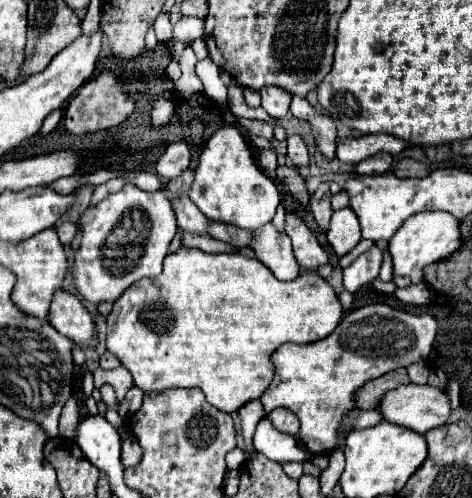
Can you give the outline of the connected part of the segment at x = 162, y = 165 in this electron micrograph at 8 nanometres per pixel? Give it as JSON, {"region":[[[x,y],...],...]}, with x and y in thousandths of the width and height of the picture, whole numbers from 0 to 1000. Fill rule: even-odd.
{"region":[[[390,285],[360,289],[331,325],[331,345],[352,361],[373,361],[403,333],[403,301]]]}

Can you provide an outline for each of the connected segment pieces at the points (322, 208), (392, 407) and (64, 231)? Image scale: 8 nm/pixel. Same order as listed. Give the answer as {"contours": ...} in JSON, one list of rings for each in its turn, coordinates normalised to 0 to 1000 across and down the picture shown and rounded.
{"contours":[[[[678,369],[674,382],[657,394],[657,422],[661,422],[665,442],[674,446],[674,454],[678,454],[682,466],[695,462],[695,446],[699,446],[699,434],[703,434],[699,398],[703,398],[703,390],[695,386],[691,369]]],[[[864,771],[864,775],[843,775],[839,783],[822,783],[822,791],[814,791],[814,803],[805,803],[805,815],[797,823],[809,831],[809,843],[856,855],[886,871],[941,855],[953,835],[953,811],[949,811],[945,787],[936,779],[907,775],[907,771],[903,775]]],[[[136,446],[123,462],[123,478],[127,478],[127,486],[136,490],[136,494],[144,494],[148,486],[153,486],[153,478],[157,478],[157,470],[161,470],[161,450],[153,450],[153,446]]]]}

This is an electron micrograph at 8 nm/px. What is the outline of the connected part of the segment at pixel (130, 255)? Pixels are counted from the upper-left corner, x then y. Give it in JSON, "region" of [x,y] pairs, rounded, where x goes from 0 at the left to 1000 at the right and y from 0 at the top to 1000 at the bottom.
{"region":[[[280,365],[220,398],[208,414],[186,418],[169,434],[165,454],[178,470],[169,502],[161,506],[157,562],[165,586],[199,610],[242,606],[288,562],[335,554],[377,458],[373,430],[352,390],[343,382],[305,386]]]}

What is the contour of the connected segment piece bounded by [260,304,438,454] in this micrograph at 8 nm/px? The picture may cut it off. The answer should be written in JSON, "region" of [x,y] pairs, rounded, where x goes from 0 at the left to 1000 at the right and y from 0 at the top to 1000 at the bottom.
{"region":[[[784,610],[767,614],[725,639],[725,647],[712,655],[703,671],[674,687],[657,691],[597,691],[576,711],[576,735],[581,735],[581,763],[551,795],[551,807],[572,831],[581,819],[610,819],[619,823],[636,845],[631,882],[661,908],[661,912],[699,912],[712,896],[716,876],[716,851],[725,835],[750,819],[746,791],[780,763],[792,763],[818,747],[831,747],[839,739],[860,739],[873,727],[898,723],[911,711],[919,675],[924,675],[924,643],[911,631],[864,631],[852,622],[839,622],[818,610]]]}

